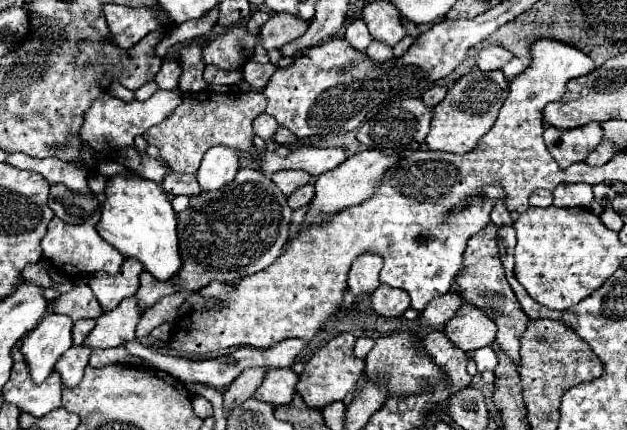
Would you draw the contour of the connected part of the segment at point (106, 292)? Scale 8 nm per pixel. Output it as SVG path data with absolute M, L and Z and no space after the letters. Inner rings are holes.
M126 258L118 274L114 276L108 276L106 272L92 274L88 286L92 288L102 310L114 310L120 304L120 300L136 294L140 272L142 272L142 264L138 260Z

